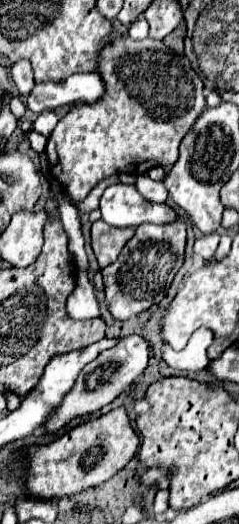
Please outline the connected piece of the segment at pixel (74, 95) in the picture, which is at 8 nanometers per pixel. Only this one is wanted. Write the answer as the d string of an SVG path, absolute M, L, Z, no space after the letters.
M99 71L79 73L59 83L37 83L27 97L33 113L43 113L73 103L97 103L105 95L103 77Z

